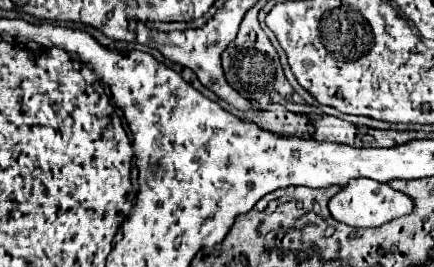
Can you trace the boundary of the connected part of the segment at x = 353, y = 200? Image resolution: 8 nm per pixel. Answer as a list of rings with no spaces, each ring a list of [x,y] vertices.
[[[358,178],[358,180],[351,180],[348,186],[344,186],[328,202],[328,208],[330,208],[330,214],[338,222],[344,222],[354,228],[376,228],[376,226],[382,226],[382,224],[394,220],[394,218],[410,214],[412,212],[412,198],[406,196],[404,192],[390,188],[388,184],[368,178]]]

